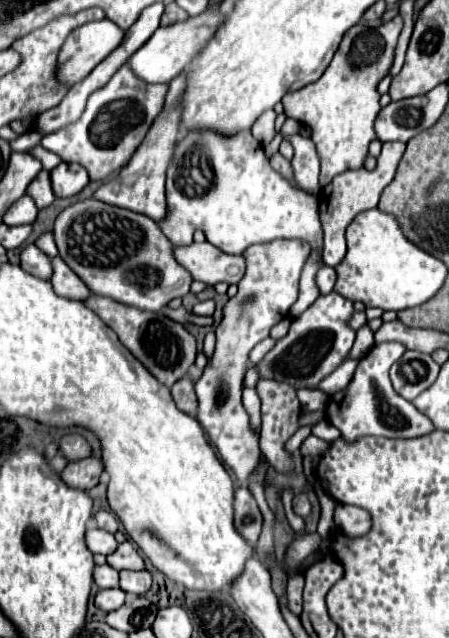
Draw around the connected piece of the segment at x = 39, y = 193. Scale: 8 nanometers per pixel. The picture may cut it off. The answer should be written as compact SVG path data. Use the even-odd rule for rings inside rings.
M42 169L38 173L38 179L34 179L26 191L38 205L38 209L44 209L44 207L50 207L52 201L56 199L54 191L52 191L52 183L50 183L50 173L46 169Z

